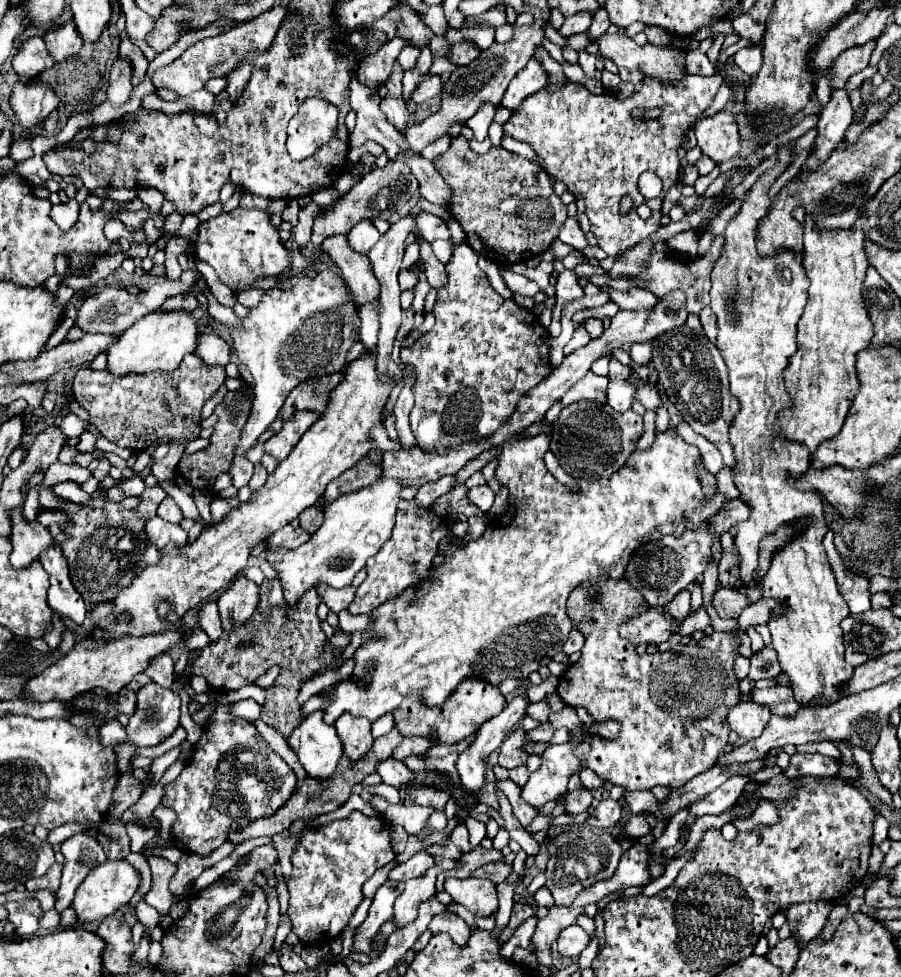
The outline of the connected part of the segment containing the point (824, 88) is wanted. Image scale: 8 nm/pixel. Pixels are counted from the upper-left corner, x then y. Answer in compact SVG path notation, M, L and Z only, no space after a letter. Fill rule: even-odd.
M819 77L819 79L817 79L815 95L817 95L817 101L819 101L821 105L825 105L825 103L831 99L831 93L829 93L829 81L825 81L825 77Z

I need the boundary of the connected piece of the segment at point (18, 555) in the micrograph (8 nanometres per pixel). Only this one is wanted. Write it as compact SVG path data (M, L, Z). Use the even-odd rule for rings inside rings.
M21 509L13 513L13 533L11 533L11 565L15 569L25 569L39 559L41 551L55 545L53 535L39 521L25 521Z

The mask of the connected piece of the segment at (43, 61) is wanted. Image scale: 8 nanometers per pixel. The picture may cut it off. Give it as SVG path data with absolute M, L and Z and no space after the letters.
M29 37L13 59L13 69L19 75L27 75L27 77L37 77L51 67L53 67L53 59L41 37Z

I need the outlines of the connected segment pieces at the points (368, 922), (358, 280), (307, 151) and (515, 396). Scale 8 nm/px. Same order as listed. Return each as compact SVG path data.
M387 881L385 885L381 885L377 889L377 893L373 897L373 903L369 907L369 915L361 923L351 951L369 953L369 937L373 937L373 933L377 933L379 927L393 917L393 903L399 895L401 895L399 883L393 883L393 881Z
M333 235L321 243L321 249L329 253L333 263L341 269L343 279L351 287L357 305L365 305L379 297L379 281L369 265L367 255L361 255L349 247L347 235Z
M307 99L287 127L287 151L295 161L313 155L335 135L337 107L323 99Z
M457 245L457 247L453 247L453 255L451 255L449 263L445 265L445 269L447 269L447 283L443 287L439 287L439 291L437 291L437 303L433 307L433 313L435 313L435 319L437 319L435 327L431 331L427 331L423 337L419 337L413 345L401 349L401 359L405 363L411 363L415 367L415 371L417 371L415 385L413 385L415 405L413 405L413 411L411 411L411 429L413 429L413 435L417 439L417 445L421 449L425 449L425 451L447 453L447 449L457 449L463 443L477 441L477 439L489 439L501 425L505 425L509 421L509 417L517 409L517 403L527 395L527 391L533 389L535 385L539 385L551 373L551 363L549 363L549 333L547 333L547 329L539 323L539 319L537 319L537 315L533 311L529 311L525 307L519 307L515 301L503 299L499 293L495 293L495 289L491 287L487 275L479 269L477 259L479 259L479 255L469 245Z

